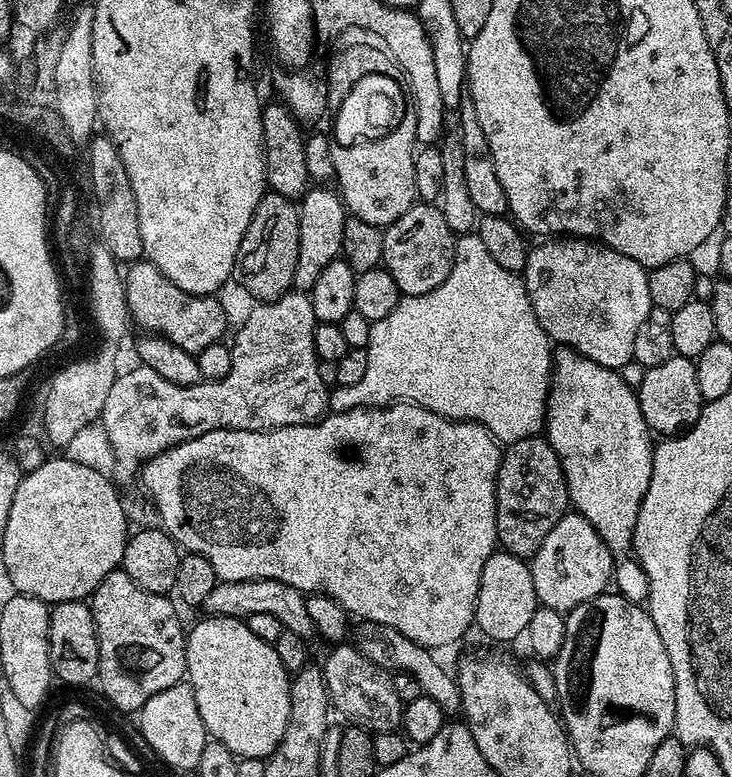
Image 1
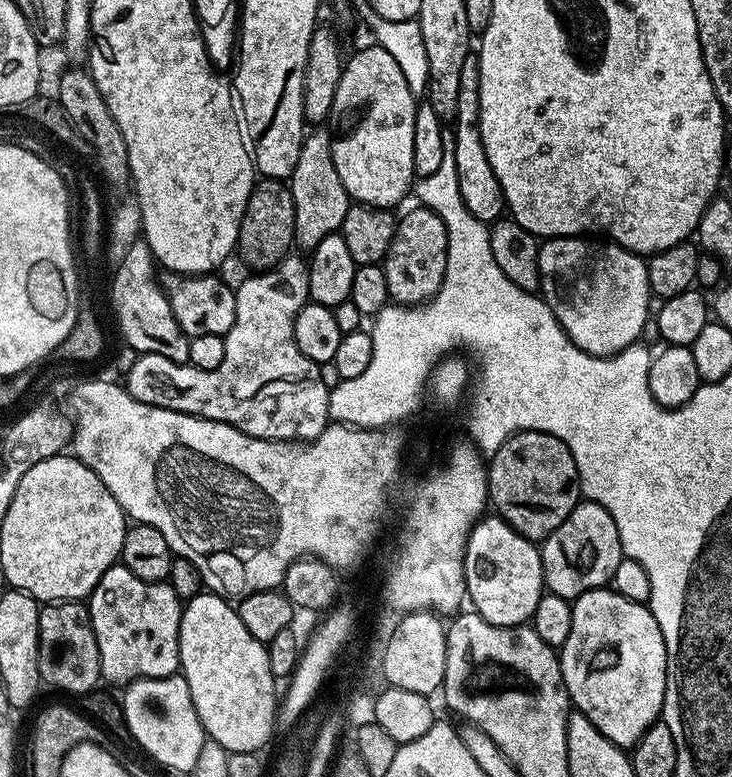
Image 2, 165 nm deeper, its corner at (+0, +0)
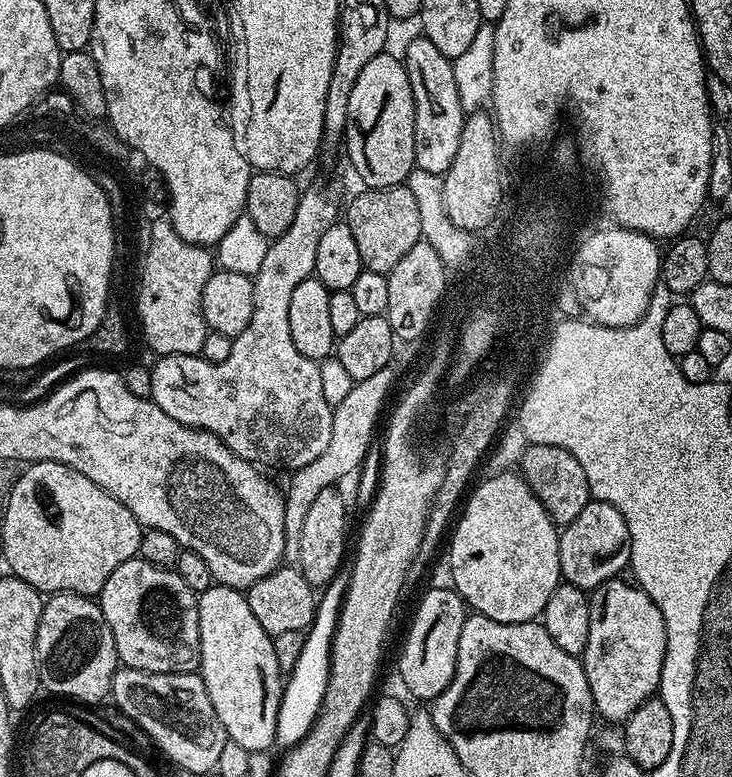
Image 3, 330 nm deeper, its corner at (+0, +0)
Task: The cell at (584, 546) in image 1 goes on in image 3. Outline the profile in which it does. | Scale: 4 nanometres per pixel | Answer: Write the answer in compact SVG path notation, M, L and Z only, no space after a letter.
M595 498L588 504L574 522L563 525L560 532L560 574L567 583L576 588L591 590L599 584L619 577L620 572L629 567L630 534L626 530L626 522L614 506Z

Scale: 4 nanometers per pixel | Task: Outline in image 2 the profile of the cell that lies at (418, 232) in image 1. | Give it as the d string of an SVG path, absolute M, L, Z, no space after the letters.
M416 206L399 221L396 238L382 261L388 298L396 306L420 306L440 291L446 274L448 235L442 218L423 206Z

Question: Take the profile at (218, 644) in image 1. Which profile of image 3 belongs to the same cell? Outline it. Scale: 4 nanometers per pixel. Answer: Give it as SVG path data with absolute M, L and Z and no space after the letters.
M213 586L199 593L196 613L200 635L198 674L204 679L223 735L238 742L249 754L271 749L282 687L281 681L276 681L273 637L258 626L258 618L250 614L247 595L238 588Z

